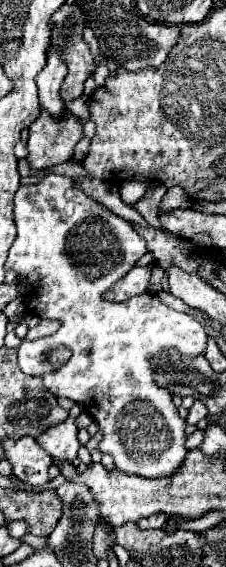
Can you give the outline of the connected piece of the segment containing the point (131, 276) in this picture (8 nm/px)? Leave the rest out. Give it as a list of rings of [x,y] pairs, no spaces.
[[[134,266],[134,269],[130,269],[124,279],[120,279],[118,283],[114,283],[114,287],[110,287],[104,295],[104,299],[110,299],[114,303],[120,303],[120,301],[126,301],[134,295],[140,295],[140,293],[146,293],[148,289],[148,283],[150,283],[150,267],[149,266]]]

